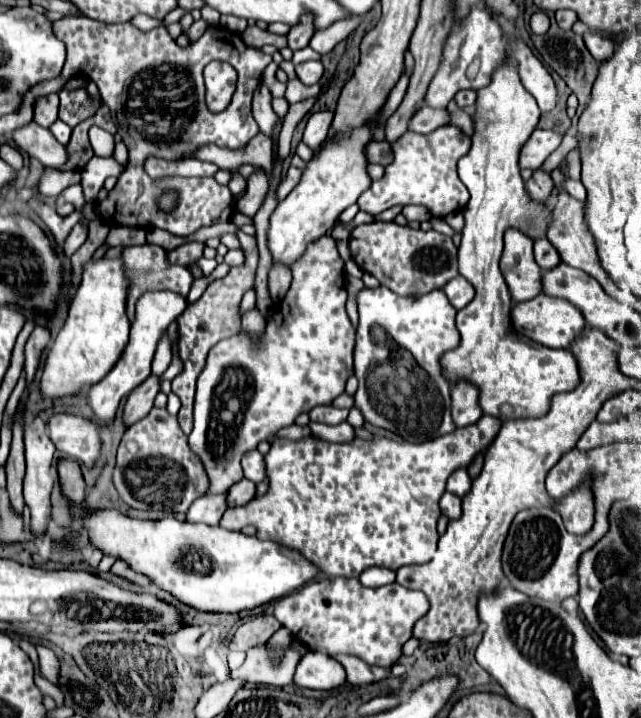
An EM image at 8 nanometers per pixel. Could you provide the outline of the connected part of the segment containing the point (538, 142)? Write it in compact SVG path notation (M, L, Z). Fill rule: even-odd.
M536 129L528 139L528 143L522 147L520 167L536 171L546 161L546 157L550 157L550 153L558 149L560 143L562 143L562 135L558 135L556 131Z

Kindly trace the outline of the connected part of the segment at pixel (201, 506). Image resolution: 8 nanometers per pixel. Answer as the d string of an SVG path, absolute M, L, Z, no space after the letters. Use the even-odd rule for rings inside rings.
M204 495L194 501L194 505L186 513L186 521L204 523L204 525L218 525L222 513L226 511L226 495Z

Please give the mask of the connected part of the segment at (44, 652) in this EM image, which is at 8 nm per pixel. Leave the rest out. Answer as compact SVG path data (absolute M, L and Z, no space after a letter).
M38 645L36 649L38 649L38 655L40 655L40 671L42 671L42 675L46 679L50 679L52 683L56 683L58 681L58 659L56 659L54 651L48 649L48 647L42 647L42 645Z

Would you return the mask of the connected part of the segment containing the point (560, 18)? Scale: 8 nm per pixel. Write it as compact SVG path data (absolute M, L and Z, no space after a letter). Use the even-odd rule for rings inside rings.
M560 9L556 11L555 19L562 29L568 31L571 30L573 24L578 20L578 16L570 9Z

